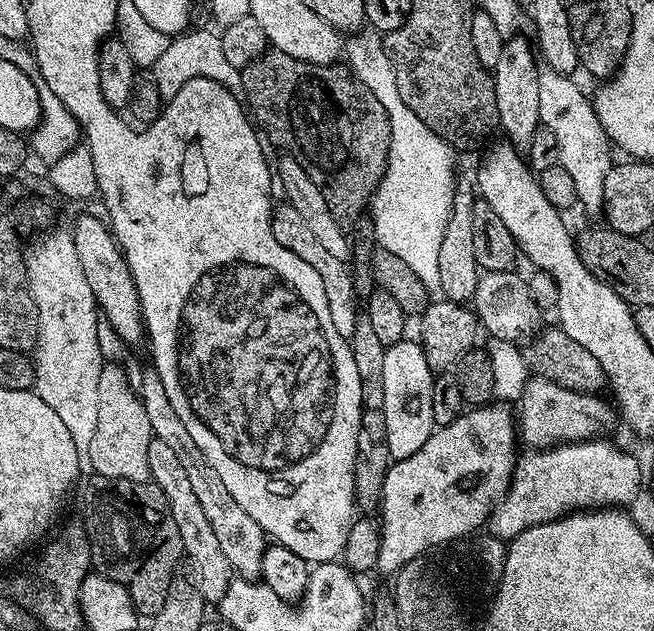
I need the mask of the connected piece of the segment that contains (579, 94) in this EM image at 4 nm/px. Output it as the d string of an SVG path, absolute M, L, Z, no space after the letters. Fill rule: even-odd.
M541 71L538 78L538 114L541 125L554 130L554 138L558 138L558 162L569 172L574 190L578 190L579 207L599 213L604 207L606 174L614 163L613 149L598 122L591 99L587 95L584 97L583 90L572 79L571 75L562 72Z

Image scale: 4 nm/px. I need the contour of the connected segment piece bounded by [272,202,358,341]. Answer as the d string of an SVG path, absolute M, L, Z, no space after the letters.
M280 202L272 209L272 233L286 250L298 254L302 262L308 265L316 264L314 270L318 270L318 278L322 278L322 287L326 289L326 306L330 306L330 318L334 321L334 330L342 334L342 338L351 341L355 330L355 322L358 317L356 303L358 297L355 294L355 286L352 284L352 274L349 265L343 260L334 258L334 254L329 254L321 243L318 242L316 235L310 230L310 225L294 206L287 202Z

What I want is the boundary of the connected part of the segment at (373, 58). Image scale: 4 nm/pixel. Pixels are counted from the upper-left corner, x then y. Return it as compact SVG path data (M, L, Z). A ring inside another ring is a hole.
M375 30L364 31L357 31L347 37L346 64L364 83L366 90L370 90L370 94L374 94L378 102L382 102L382 110L386 110L390 118L390 154L387 164L383 165L384 176L370 201L370 215L376 231L376 242L379 247L390 250L390 254L402 258L402 262L406 262L406 266L410 266L410 270L418 274L418 278L428 289L436 290L440 287L438 249L442 246L442 234L446 234L446 222L452 209L452 196L458 187L456 168L452 165L454 152L449 144L438 138L438 134L434 134L434 130L425 126L422 118L418 118L418 114L414 114L414 110L410 110L406 102L402 102L398 94L398 78L394 78L394 66L390 66L390 58L384 49L381 33Z

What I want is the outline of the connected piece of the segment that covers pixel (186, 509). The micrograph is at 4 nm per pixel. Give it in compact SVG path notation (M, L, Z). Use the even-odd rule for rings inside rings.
M153 438L148 451L148 470L151 479L164 491L166 498L172 507L172 517L176 520L178 530L182 534L182 542L187 559L192 559L204 573L197 578L195 587L205 602L218 602L226 594L228 584L234 579L234 571L230 562L226 560L222 549L218 546L218 540L214 536L210 522L202 512L197 495L190 486L190 478L187 477L185 467L178 462L173 448L166 443Z

